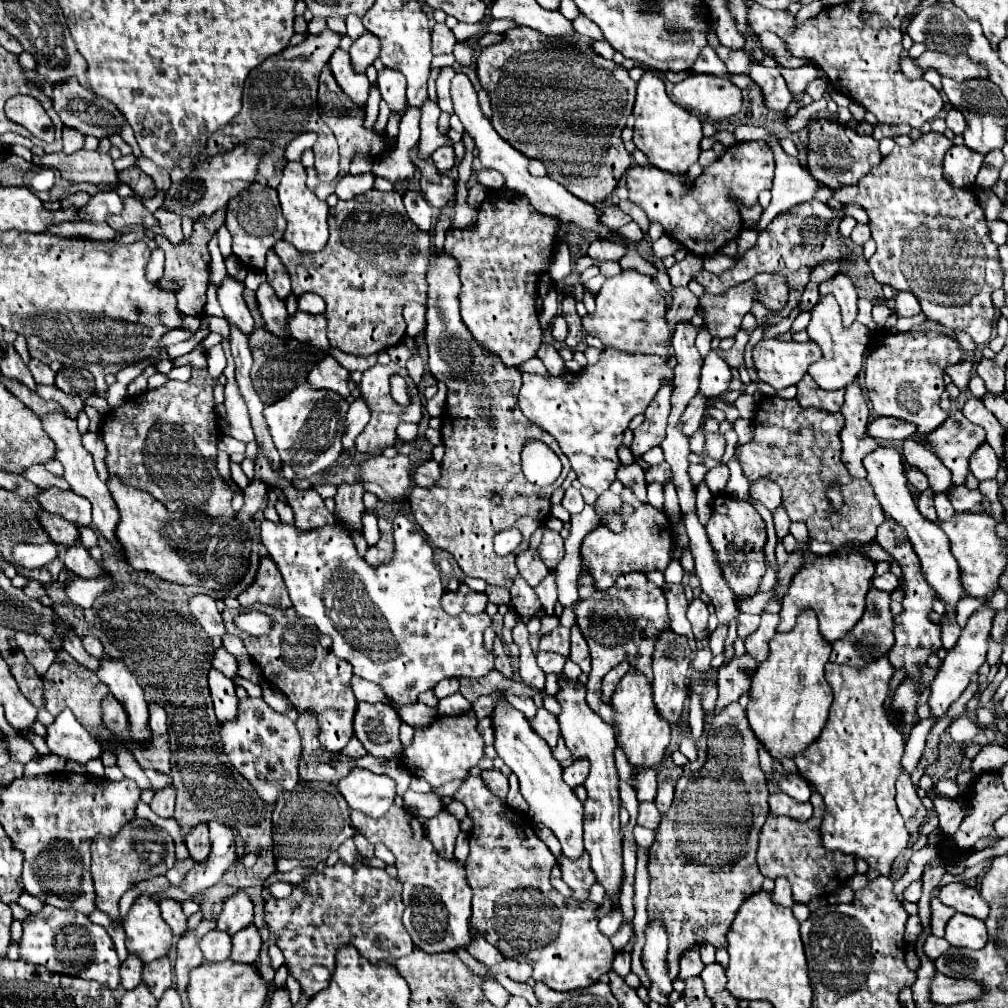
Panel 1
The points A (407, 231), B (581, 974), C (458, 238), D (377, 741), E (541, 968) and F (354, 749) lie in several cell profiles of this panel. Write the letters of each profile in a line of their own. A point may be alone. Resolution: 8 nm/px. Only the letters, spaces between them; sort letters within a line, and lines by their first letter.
A
B E
C
D
F

